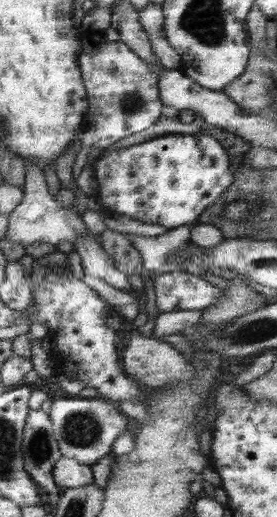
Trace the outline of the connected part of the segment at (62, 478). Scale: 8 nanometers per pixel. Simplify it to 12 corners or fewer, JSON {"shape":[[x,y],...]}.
{"shape":[[61,456],[51,471],[57,489],[93,483],[90,466]]}

